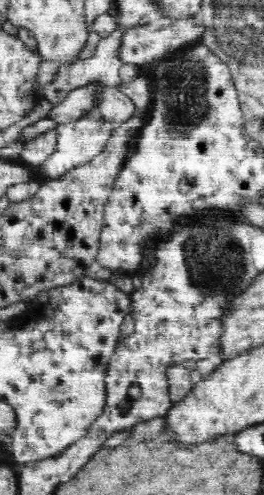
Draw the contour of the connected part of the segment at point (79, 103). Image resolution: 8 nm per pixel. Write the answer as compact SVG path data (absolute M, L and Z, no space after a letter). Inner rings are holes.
M89 80L87 84L69 90L64 100L53 107L49 116L65 124L75 122L85 115L96 114L105 87L102 80Z

